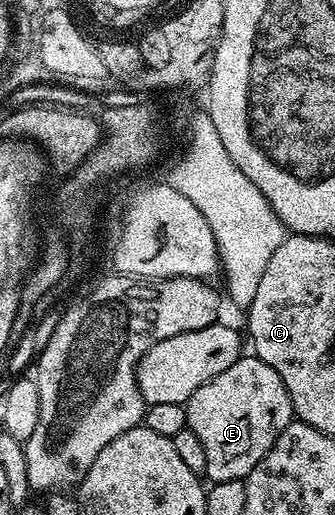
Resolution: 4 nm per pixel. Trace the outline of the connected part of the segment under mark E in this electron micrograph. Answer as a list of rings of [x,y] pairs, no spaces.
[[[242,356],[226,372],[218,372],[214,380],[202,384],[188,397],[187,429],[202,440],[206,451],[206,478],[209,483],[238,482],[270,452],[274,440],[293,422],[290,396],[282,376],[255,356]]]

